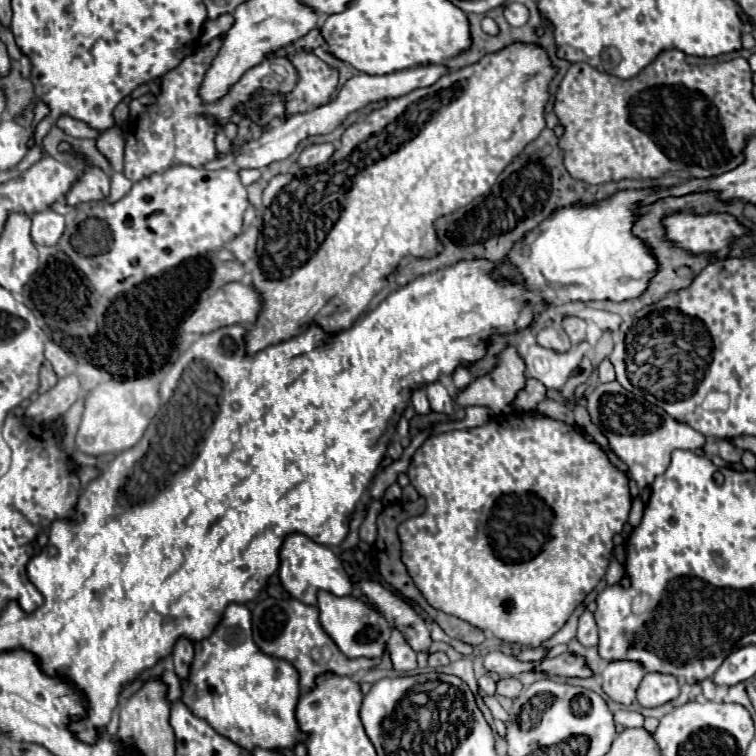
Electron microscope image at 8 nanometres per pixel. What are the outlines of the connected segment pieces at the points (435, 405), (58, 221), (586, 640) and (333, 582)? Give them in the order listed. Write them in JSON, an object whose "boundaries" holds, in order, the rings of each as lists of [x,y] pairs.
{"boundaries":[[[[431,383],[427,387],[427,397],[429,397],[429,403],[431,403],[433,411],[445,413],[445,415],[453,413],[455,401],[453,401],[453,397],[449,395],[449,391],[441,383]]],[[[53,209],[41,211],[41,215],[33,215],[31,239],[35,245],[57,245],[65,231],[65,217],[55,213]]],[[[583,611],[583,615],[579,617],[579,627],[577,627],[577,641],[583,647],[593,647],[597,643],[597,625],[593,619],[591,611]]],[[[289,535],[281,547],[281,567],[279,577],[283,587],[291,593],[291,597],[299,599],[305,605],[317,603],[317,591],[329,591],[337,597],[345,597],[351,593],[349,577],[341,565],[341,559],[325,545],[315,543],[307,535]]]]}

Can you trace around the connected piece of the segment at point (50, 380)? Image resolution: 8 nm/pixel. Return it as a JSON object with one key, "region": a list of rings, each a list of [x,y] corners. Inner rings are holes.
{"region":[[[45,361],[45,363],[43,363],[43,367],[41,367],[41,375],[39,375],[39,377],[41,377],[41,387],[39,387],[39,395],[47,393],[47,391],[49,391],[51,387],[55,387],[55,385],[57,385],[57,381],[59,381],[49,361]]]}

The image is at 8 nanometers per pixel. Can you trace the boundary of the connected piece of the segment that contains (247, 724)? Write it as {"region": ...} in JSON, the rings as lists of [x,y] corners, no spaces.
{"region":[[[231,603],[231,605],[225,609],[225,613],[223,613],[221,621],[217,623],[215,631],[213,631],[209,637],[205,637],[205,639],[201,639],[201,641],[195,643],[195,659],[193,659],[193,665],[191,665],[191,673],[189,673],[187,679],[181,679],[181,691],[183,691],[181,701],[183,701],[195,715],[201,715],[201,719],[205,719],[219,735],[225,735],[227,739],[231,739],[233,743],[237,743],[237,745],[243,747],[243,749],[249,749],[249,751],[251,751],[253,747],[283,749],[283,747],[293,747],[297,741],[301,741],[301,731],[299,731],[297,719],[295,719],[295,707],[297,707],[297,701],[299,701],[299,685],[297,685],[297,683],[299,683],[299,675],[297,675],[297,669],[295,669],[291,663],[287,663],[287,661],[279,663],[277,659],[265,655],[265,653],[253,643],[253,637],[251,637],[251,613],[249,613],[249,609],[247,609],[245,605],[241,605],[241,603]]]}

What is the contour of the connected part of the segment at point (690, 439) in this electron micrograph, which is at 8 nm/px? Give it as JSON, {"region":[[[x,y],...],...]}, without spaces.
{"region":[[[617,381],[597,385],[591,395],[587,395],[587,411],[591,421],[601,429],[609,441],[609,449],[629,467],[629,475],[637,481],[639,489],[645,489],[669,467],[669,457],[673,449],[697,451],[705,445],[705,437],[685,423],[669,419],[661,407],[645,401],[643,397],[625,391]]]}

